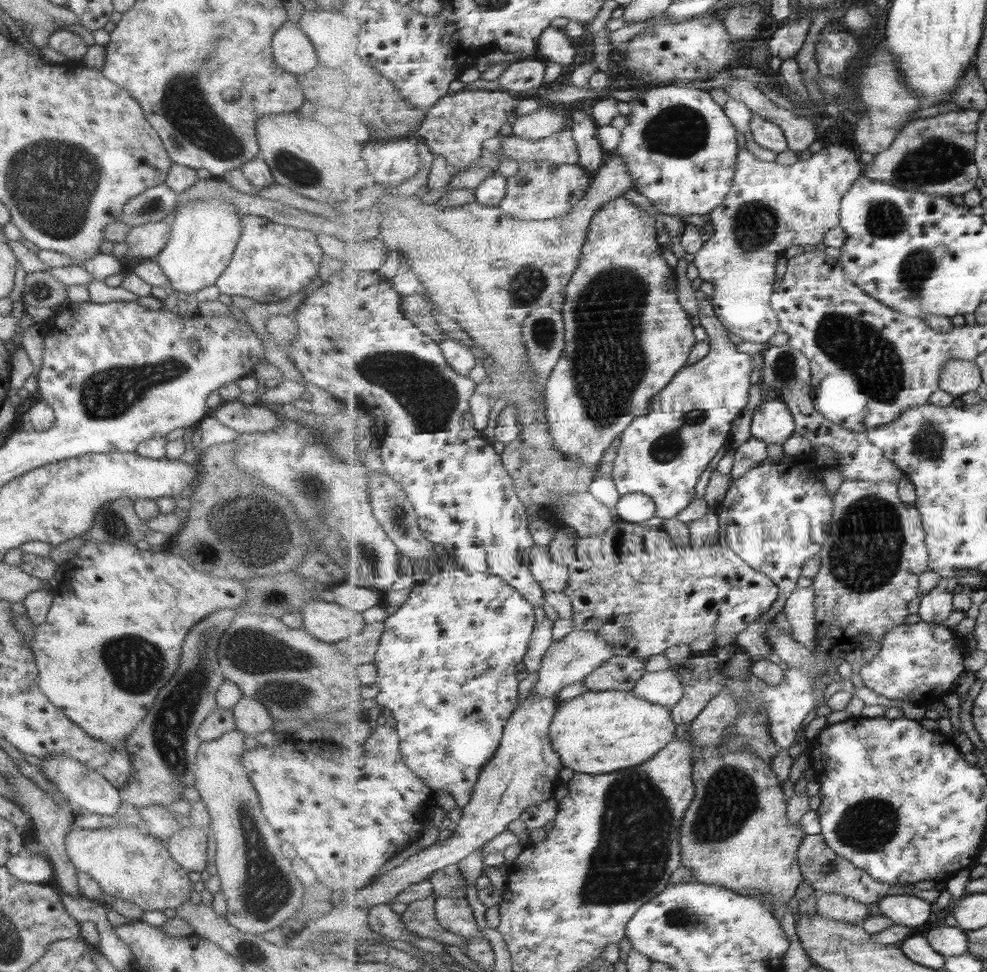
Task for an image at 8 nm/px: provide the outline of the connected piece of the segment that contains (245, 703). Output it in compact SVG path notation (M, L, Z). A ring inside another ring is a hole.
M242 697L233 706L232 714L236 730L246 738L255 738L257 733L271 728L274 722L266 707L257 699Z

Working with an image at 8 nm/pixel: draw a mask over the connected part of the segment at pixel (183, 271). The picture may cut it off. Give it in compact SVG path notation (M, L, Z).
M223 196L189 201L188 204L177 208L176 212L172 212L168 218L168 242L154 260L169 280L168 292L194 294L216 282L228 266L231 254L239 241L242 232L241 218L242 215L238 214L236 208L224 200Z

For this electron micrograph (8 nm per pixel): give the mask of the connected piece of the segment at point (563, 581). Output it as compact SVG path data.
M536 545L531 548L531 570L545 592L563 592L569 582L569 566L555 563L549 546Z

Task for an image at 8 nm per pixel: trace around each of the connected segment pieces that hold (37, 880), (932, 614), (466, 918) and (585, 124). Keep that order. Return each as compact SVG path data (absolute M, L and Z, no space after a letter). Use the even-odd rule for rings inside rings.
M20 853L7 859L7 871L24 883L45 884L53 878L53 865L37 854Z
M943 584L931 589L921 600L919 617L929 624L946 625L946 620L953 614L953 592L947 592Z
M443 894L436 895L437 920L449 932L465 938L481 938L483 932L473 916L473 908L465 897L447 897Z
M578 108L573 110L570 120L573 138L577 142L581 158L578 164L594 179L605 162L605 152L599 139L599 126L595 120L591 119L587 111Z

